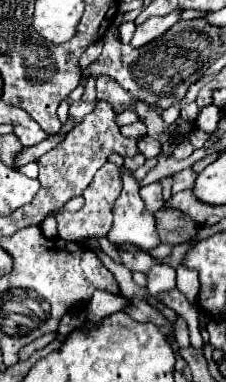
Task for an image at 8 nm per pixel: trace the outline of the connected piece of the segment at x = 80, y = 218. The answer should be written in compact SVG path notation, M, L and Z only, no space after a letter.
M104 164L94 180L90 182L90 186L84 190L84 206L78 212L60 212L56 218L58 224L58 236L70 242L80 242L84 238L92 238L92 236L106 236L110 226L112 226L112 204L118 198L118 194L122 192L122 178L118 172L116 164Z

